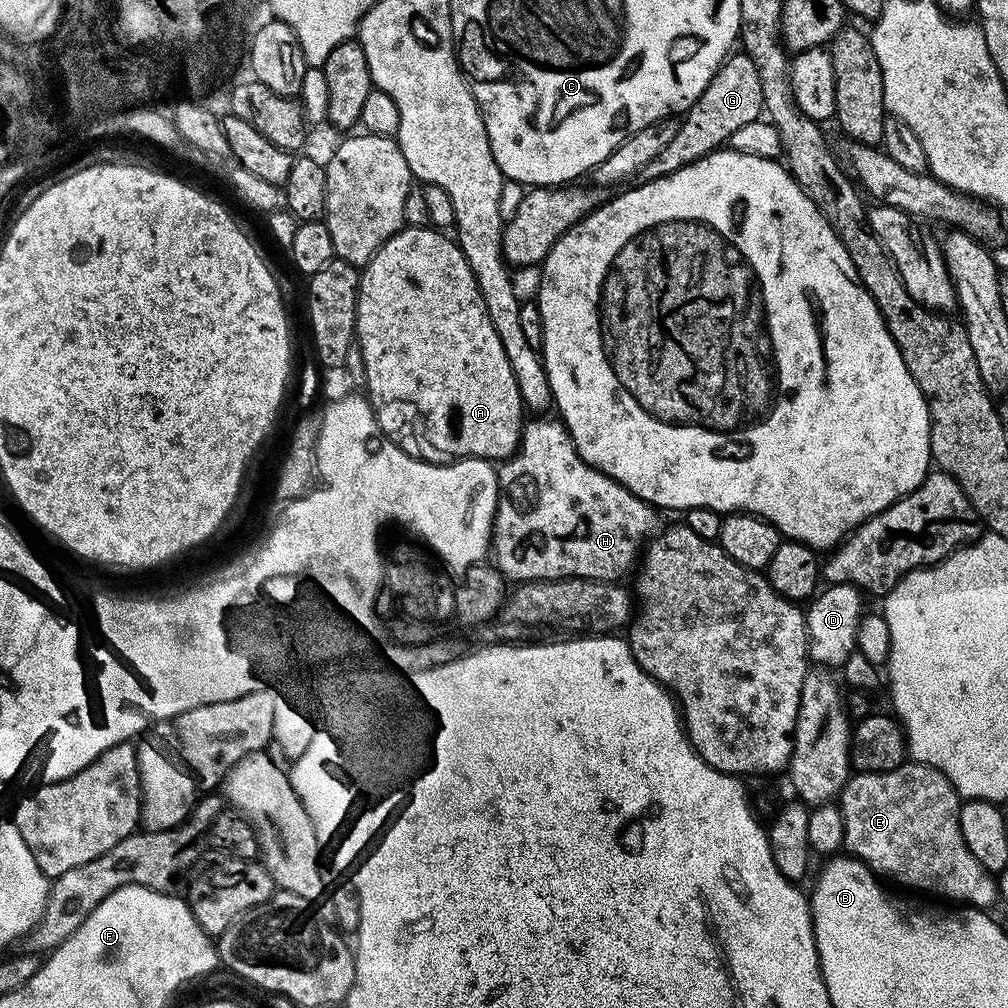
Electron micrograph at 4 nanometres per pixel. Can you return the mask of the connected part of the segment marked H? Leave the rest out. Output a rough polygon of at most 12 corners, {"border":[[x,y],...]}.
{"border":[[525,423],[490,545],[508,582],[619,581],[657,509]]}

